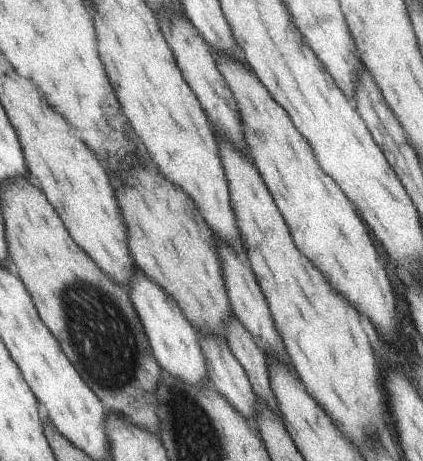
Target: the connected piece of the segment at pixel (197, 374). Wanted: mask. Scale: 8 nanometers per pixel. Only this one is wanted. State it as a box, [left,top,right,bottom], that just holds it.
[128,271,208,386]

